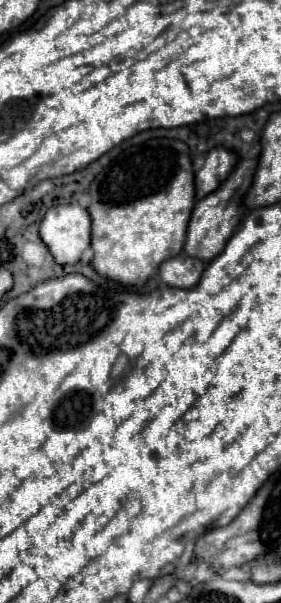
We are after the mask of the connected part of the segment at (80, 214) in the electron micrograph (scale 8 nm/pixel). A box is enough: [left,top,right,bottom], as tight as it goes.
[39,204,91,264]

